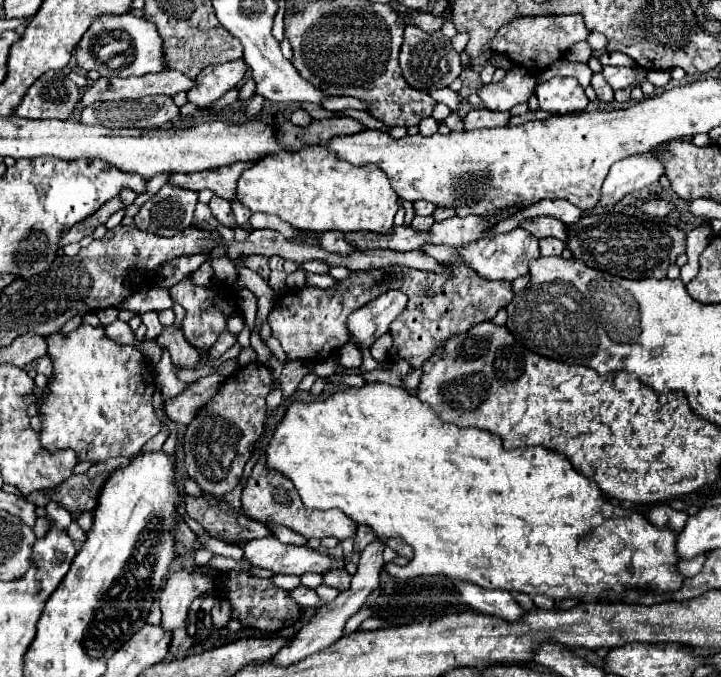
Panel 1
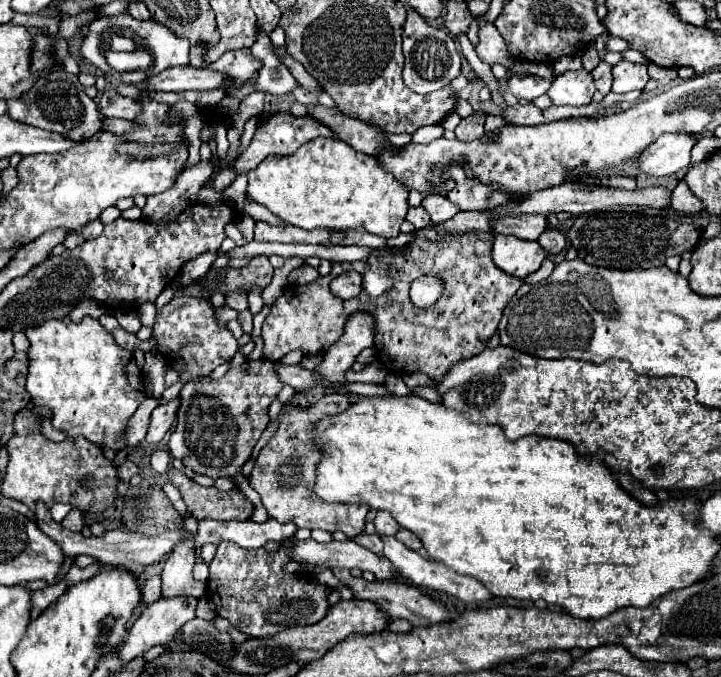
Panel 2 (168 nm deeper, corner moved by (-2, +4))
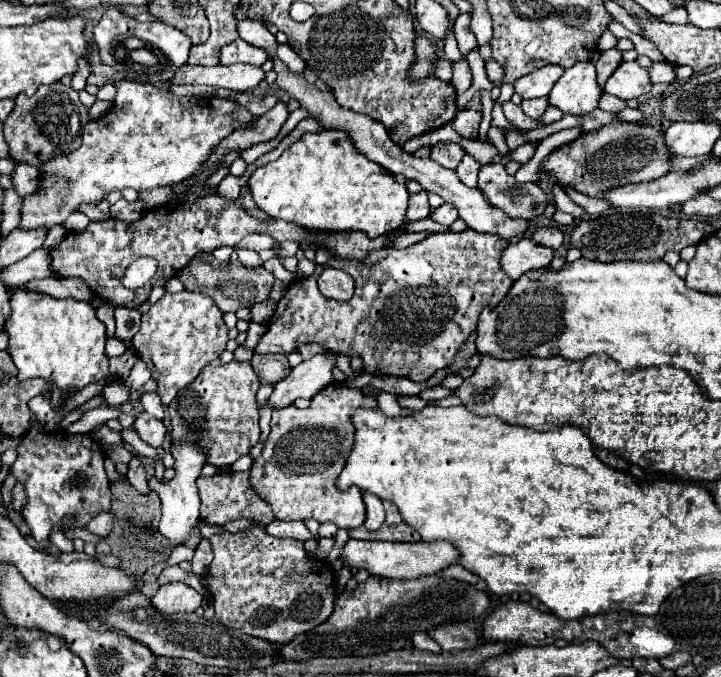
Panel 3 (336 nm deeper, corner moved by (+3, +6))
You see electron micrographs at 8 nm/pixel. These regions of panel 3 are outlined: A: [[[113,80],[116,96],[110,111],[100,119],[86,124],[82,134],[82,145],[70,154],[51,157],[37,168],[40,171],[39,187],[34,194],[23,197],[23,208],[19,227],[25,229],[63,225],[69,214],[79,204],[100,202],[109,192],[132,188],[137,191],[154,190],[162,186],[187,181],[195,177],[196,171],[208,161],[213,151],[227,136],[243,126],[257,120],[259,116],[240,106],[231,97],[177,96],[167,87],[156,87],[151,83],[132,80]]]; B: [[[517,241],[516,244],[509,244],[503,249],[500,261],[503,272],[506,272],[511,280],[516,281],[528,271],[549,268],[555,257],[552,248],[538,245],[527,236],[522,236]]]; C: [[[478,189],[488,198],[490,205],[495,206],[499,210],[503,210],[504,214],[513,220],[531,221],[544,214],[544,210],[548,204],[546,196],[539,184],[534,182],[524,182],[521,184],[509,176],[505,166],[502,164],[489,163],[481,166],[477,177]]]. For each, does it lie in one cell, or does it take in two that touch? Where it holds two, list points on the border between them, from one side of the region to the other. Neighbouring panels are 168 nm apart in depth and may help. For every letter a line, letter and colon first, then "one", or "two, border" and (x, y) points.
A: one
B: one
C: one

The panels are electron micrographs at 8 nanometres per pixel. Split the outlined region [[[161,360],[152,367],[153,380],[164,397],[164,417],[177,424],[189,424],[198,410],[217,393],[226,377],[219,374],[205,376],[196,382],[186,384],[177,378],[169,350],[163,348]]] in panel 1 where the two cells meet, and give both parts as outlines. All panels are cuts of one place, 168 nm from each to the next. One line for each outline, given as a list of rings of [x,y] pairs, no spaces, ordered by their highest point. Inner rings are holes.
[[[163,348],[163,353],[161,354],[161,360],[152,367],[153,370],[153,380],[156,386],[161,389],[164,401],[167,399],[181,394],[190,384],[186,384],[177,378],[176,366],[173,366],[172,360],[170,358],[169,350]]]
[[[215,373],[192,382],[187,390],[164,401],[164,417],[167,417],[170,423],[189,424],[198,407],[203,407],[206,402],[209,402],[225,379],[225,376]]]

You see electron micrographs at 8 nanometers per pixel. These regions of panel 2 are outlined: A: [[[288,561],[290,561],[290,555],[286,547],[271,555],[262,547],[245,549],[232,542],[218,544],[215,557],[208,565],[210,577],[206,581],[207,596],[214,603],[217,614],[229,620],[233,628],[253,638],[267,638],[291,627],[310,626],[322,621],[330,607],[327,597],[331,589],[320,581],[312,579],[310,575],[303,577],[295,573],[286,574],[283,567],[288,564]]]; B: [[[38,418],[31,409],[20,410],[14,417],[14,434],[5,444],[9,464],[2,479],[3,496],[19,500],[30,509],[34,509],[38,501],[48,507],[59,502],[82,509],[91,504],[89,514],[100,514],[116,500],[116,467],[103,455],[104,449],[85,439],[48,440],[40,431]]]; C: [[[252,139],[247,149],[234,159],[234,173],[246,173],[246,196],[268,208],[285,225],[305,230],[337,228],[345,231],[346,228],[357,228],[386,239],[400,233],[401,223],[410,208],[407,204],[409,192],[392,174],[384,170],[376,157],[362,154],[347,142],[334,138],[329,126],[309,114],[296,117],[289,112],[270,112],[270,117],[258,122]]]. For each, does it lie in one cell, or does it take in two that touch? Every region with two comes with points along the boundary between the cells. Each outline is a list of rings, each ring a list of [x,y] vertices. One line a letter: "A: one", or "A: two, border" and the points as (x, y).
A: one
B: one
C: two, border (333, 138), (325, 136), (314, 137), (288, 155), (267, 155), (246, 173)

